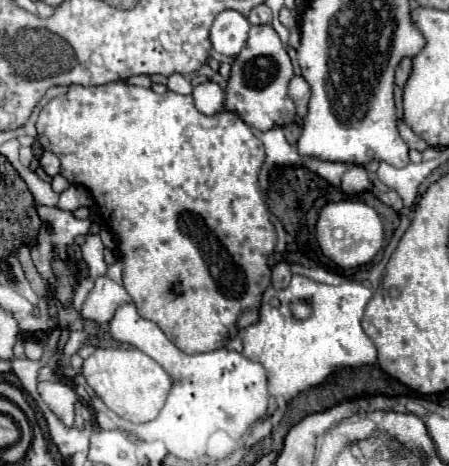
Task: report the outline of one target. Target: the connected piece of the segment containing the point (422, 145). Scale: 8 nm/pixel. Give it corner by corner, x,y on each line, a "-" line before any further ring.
398,122
398,129
399,133
401,133
401,137
403,137
403,141
405,141
411,149
417,149
417,151
425,151
425,149
429,149
429,145
427,145
421,137
417,137
417,135
405,125
405,122

